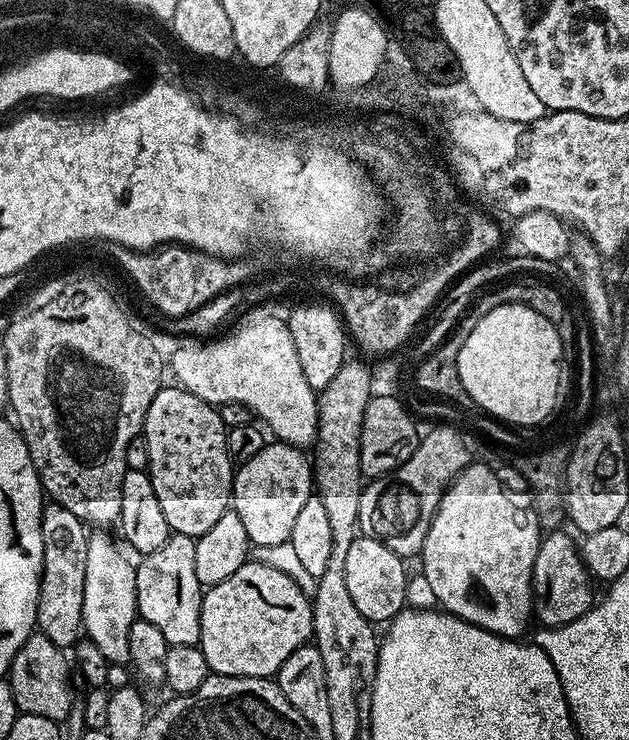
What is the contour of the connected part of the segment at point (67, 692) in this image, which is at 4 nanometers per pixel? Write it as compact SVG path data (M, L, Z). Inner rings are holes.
M38 630L26 638L6 677L14 690L17 713L25 716L38 714L42 718L50 718L57 722L64 722L64 719L67 721L73 715L71 714L73 669L70 667L69 657L67 660L64 656L67 656L65 649L54 646L54 642L50 642L50 638L46 638Z

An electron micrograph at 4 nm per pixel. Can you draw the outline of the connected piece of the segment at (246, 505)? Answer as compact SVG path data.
M268 442L250 462L239 465L232 477L231 511L242 518L249 541L255 546L288 543L290 530L302 511L302 505L314 495L314 468L294 444Z

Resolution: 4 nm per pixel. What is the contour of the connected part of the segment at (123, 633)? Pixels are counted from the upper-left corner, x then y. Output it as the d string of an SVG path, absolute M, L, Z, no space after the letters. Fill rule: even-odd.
M96 530L88 538L81 627L109 663L127 665L130 662L130 626L138 618L136 564L128 561L129 553L118 540L116 545L115 538L108 535L112 534Z

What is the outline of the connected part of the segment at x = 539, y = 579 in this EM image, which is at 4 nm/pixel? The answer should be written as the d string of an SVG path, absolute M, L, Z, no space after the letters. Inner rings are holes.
M564 530L549 531L540 542L538 554L535 555L532 567L532 611L537 621L546 628L557 628L566 622L574 622L574 618L582 618L582 614L590 611L594 603L592 597L594 577L579 555L577 541L573 541Z

